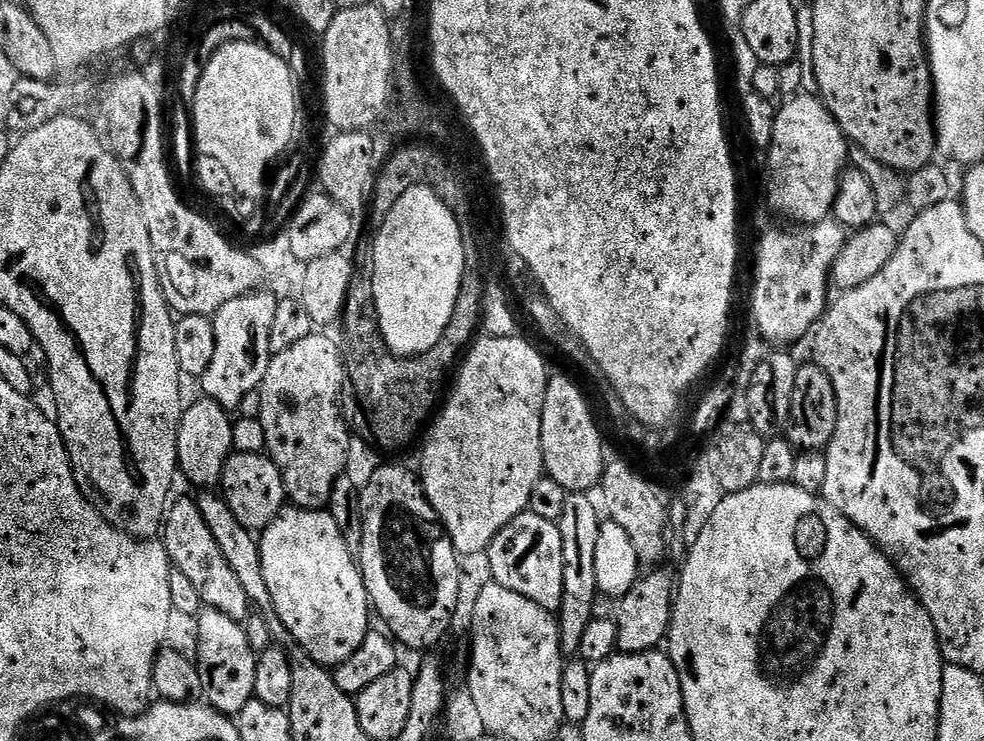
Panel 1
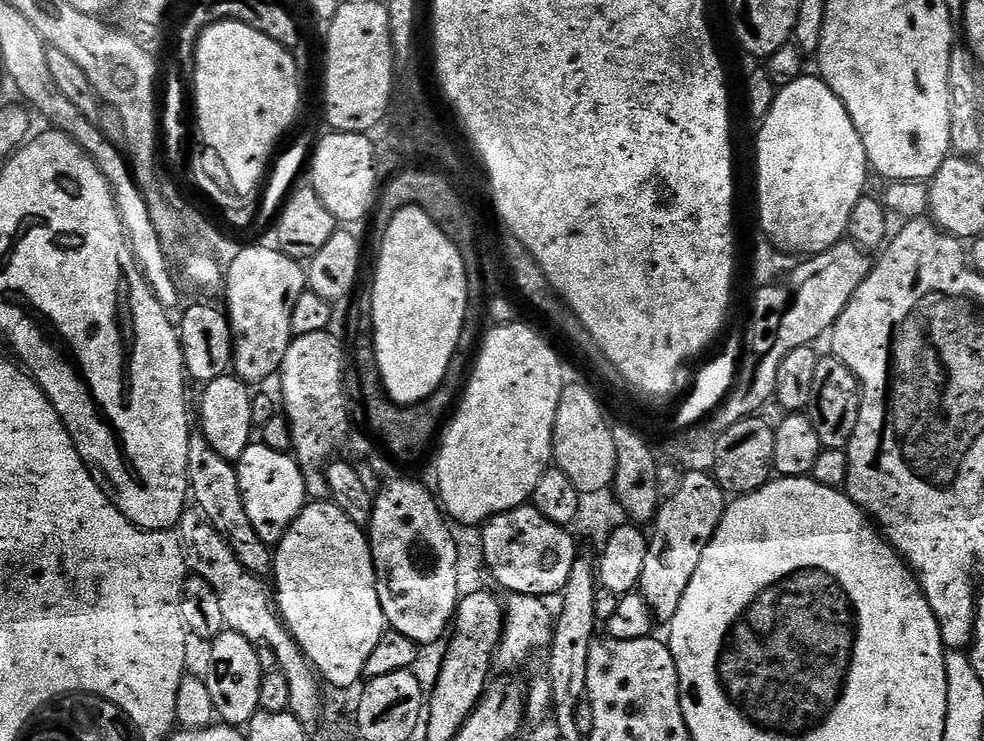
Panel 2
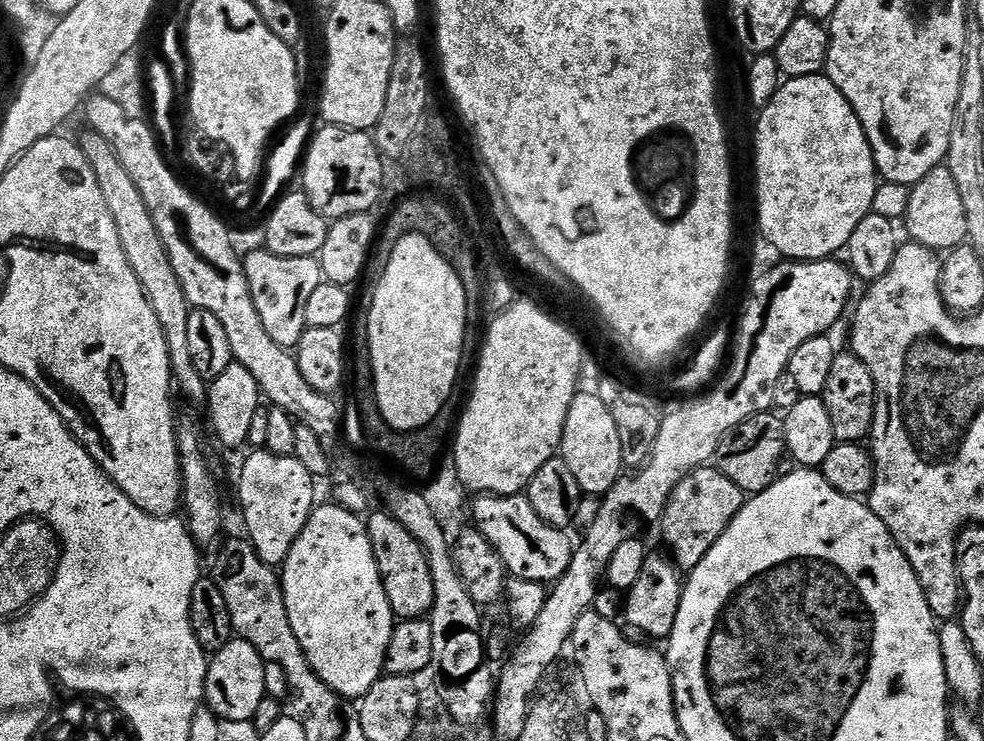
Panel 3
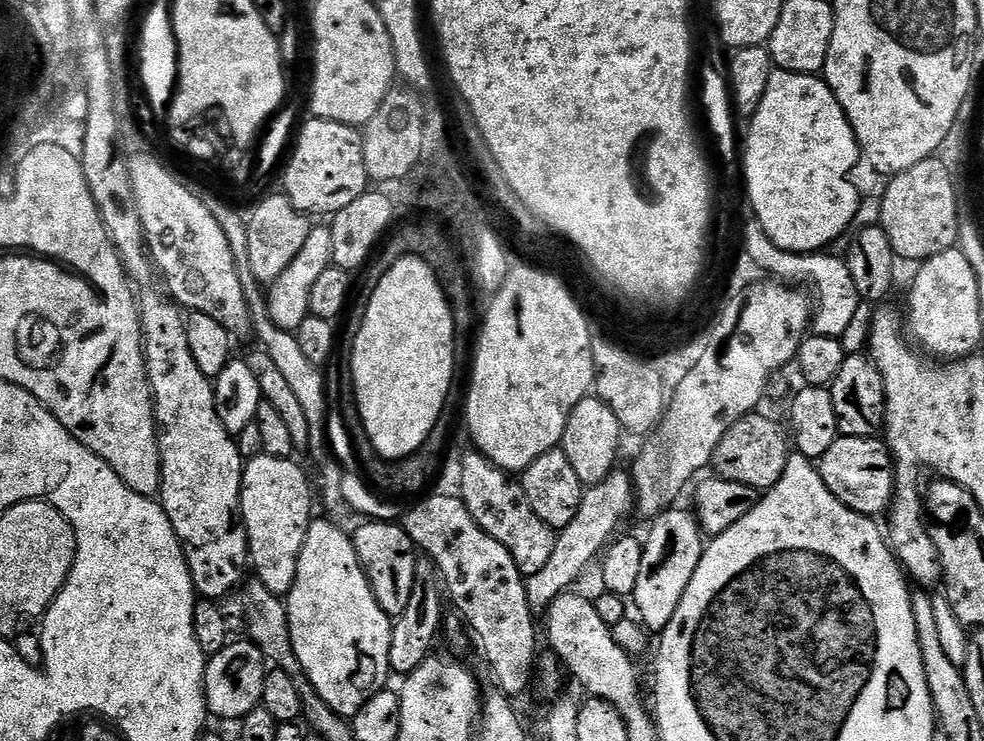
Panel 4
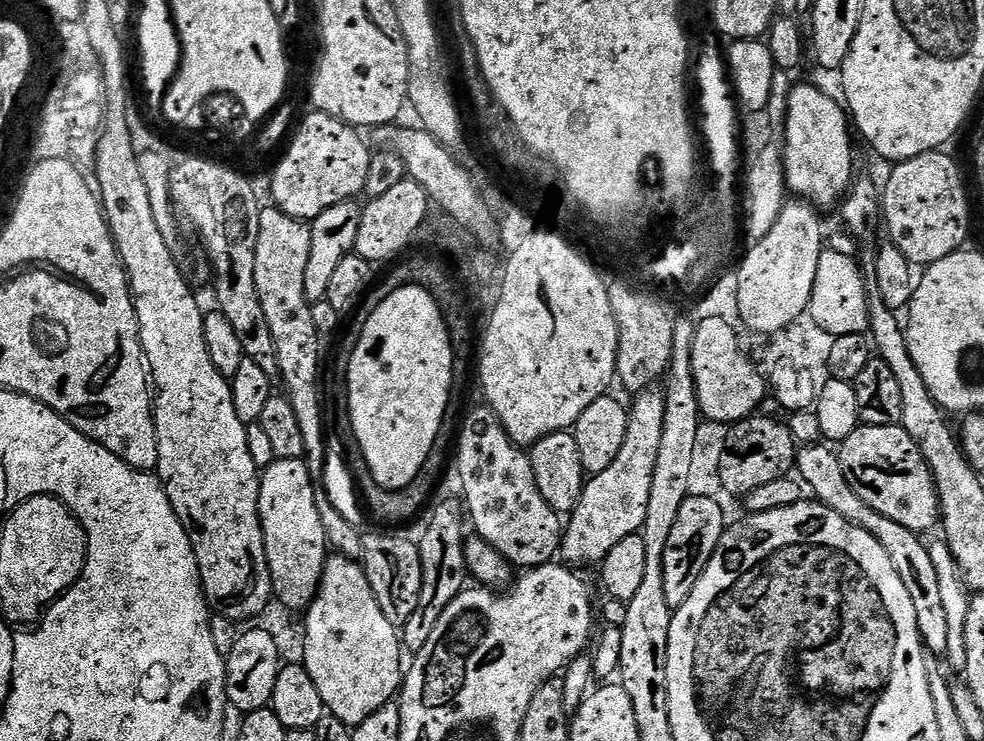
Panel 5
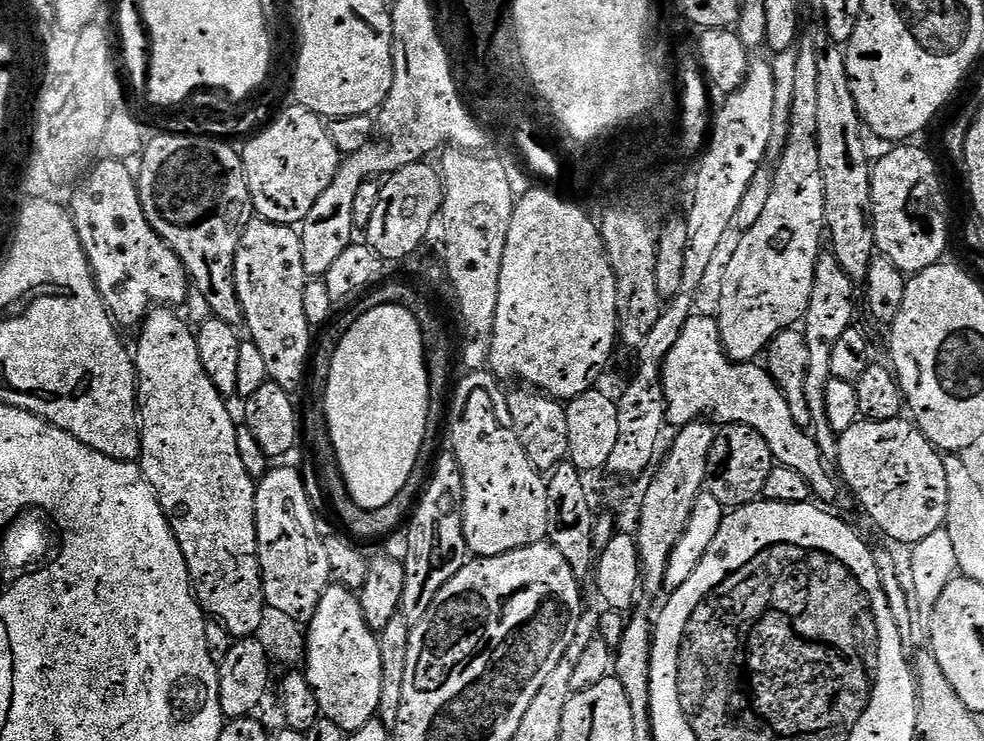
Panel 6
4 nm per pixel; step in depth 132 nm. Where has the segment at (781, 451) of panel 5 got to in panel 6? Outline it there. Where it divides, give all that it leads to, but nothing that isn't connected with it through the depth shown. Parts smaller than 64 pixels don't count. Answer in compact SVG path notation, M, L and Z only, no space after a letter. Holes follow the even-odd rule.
M725 424L717 431L708 459L707 491L712 492L714 498L718 498L718 502L728 510L740 508L743 504L754 504L763 497L773 467L770 446L758 430L745 424Z

